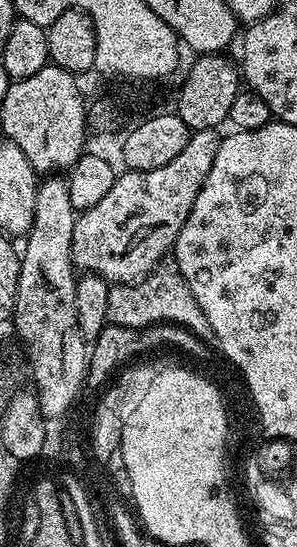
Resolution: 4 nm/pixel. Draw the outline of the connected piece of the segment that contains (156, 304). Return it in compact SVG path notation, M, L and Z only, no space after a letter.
M163 260L148 277L140 282L111 285L108 292L107 323L124 328L144 328L169 324L171 327L183 326L190 334L195 334L202 342L217 343L216 332L212 332L212 324L208 324L208 316L196 304L196 296L192 296L192 288L184 280L178 266L172 260Z

